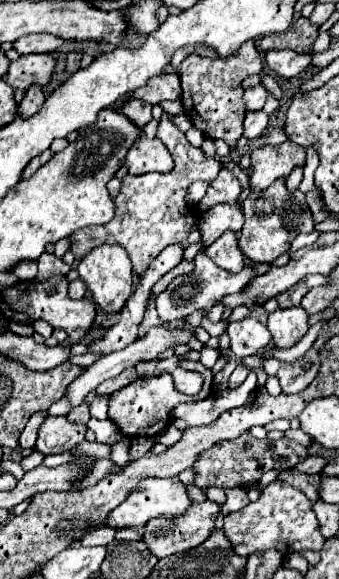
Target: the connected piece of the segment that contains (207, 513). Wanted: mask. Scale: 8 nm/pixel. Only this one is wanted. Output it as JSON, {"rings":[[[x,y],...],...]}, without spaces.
{"rings":[[[206,500],[202,504],[194,502],[184,516],[176,516],[172,520],[154,518],[144,526],[146,544],[158,558],[192,550],[214,532],[218,512],[220,506]]]}

